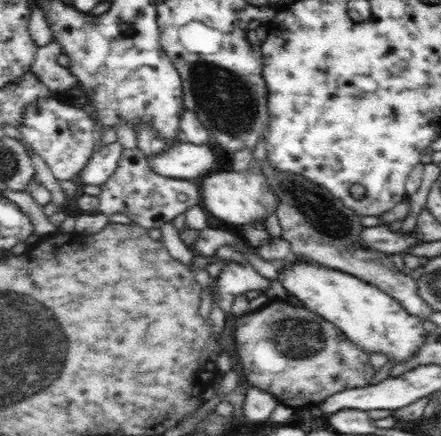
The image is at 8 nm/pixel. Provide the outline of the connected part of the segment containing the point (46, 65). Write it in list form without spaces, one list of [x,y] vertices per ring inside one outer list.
[[[52,39],[47,46],[37,48],[31,67],[31,73],[51,92],[65,93],[78,84],[76,77],[70,73],[70,69],[58,64],[58,56],[61,53],[62,47],[60,47],[60,43]]]

